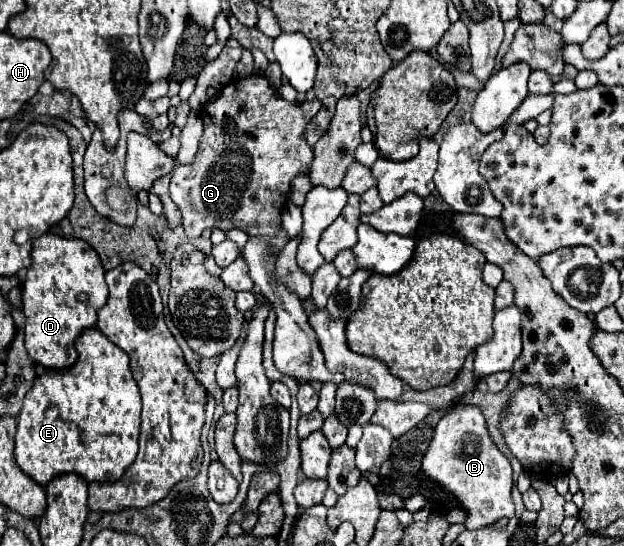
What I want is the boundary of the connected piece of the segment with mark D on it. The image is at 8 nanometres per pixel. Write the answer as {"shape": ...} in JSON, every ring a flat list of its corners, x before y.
{"shape":[[43,235,35,239,33,253,31,253,31,267,27,271,27,281,23,287,23,313,27,317,24,325,24,344,29,351,29,357,47,367,47,369,69,369,77,361,75,339,89,327,97,323,97,309,107,303,109,291,105,283,105,269,99,261,99,255,91,245,77,238,57,237,57,235]]}

